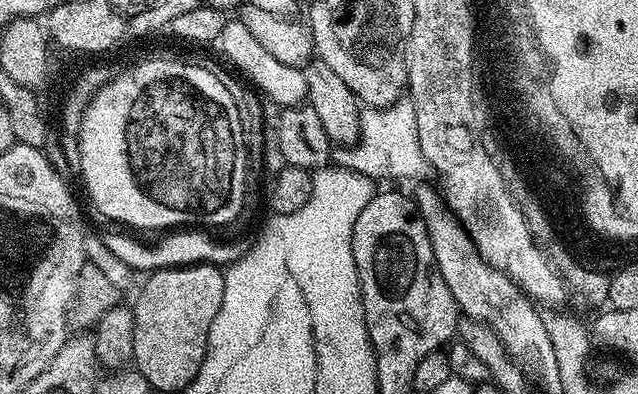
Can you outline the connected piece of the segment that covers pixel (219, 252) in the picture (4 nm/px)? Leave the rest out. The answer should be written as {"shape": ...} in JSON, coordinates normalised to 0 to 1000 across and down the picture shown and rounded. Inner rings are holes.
{"shape":[[[282,581],[255,599],[260,604],[241,627],[232,627],[191,591],[163,591],[160,604],[169,637],[187,650],[212,688],[226,688],[224,693],[243,690],[251,680],[277,680],[281,673],[318,668],[357,678],[376,660],[393,632],[398,614],[395,602],[389,604],[382,596],[362,604],[364,612],[356,619],[342,617],[320,591],[324,589],[310,581]]]}

